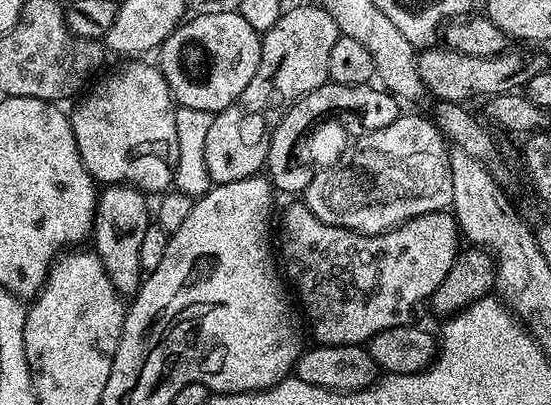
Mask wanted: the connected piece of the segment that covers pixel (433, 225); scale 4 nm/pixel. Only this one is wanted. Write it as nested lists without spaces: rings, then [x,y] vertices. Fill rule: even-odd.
[[[298,204],[287,207],[281,218],[279,258],[283,263],[284,277],[291,286],[293,281],[295,294],[297,289],[300,309],[303,314],[305,309],[309,317],[312,341],[322,346],[356,346],[368,343],[374,334],[387,328],[407,326],[414,321],[413,313],[432,299],[439,284],[443,284],[443,276],[451,272],[451,264],[459,253],[457,238],[459,242],[457,220],[444,210],[419,215],[384,234],[368,235],[329,226],[317,219],[306,205]]]

